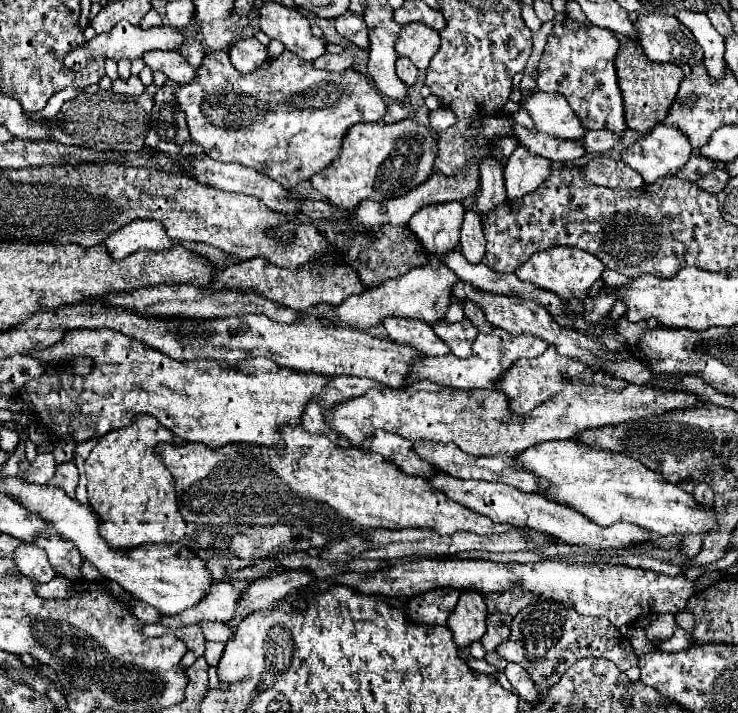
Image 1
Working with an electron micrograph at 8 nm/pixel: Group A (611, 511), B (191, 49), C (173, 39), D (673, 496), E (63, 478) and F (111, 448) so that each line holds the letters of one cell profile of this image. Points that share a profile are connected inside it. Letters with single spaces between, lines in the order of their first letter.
A D
B
C
E
F

